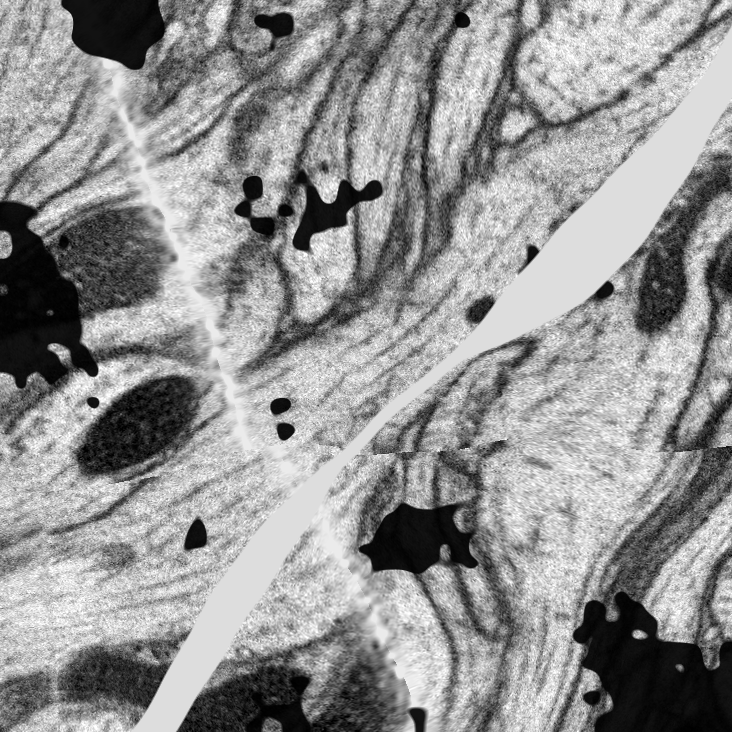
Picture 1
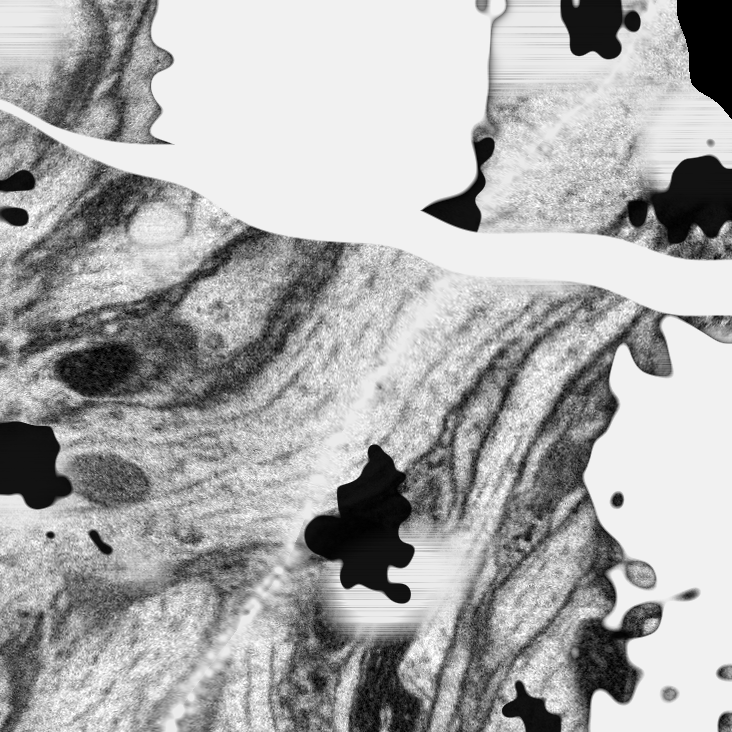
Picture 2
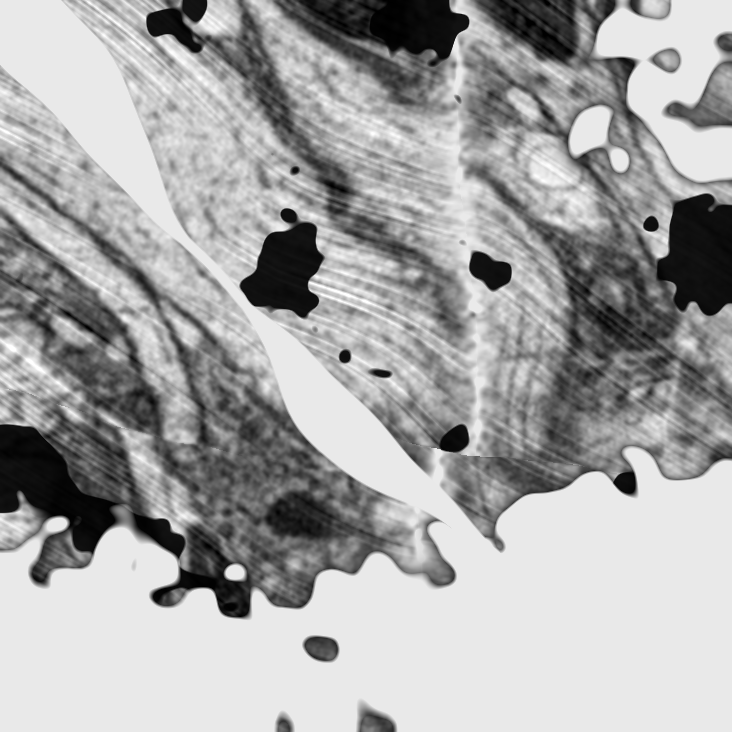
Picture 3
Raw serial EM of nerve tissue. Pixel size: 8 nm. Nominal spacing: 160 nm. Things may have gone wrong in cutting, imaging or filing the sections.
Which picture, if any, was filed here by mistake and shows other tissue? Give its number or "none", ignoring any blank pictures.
none

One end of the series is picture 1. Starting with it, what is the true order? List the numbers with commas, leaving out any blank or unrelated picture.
1, 2, 3

